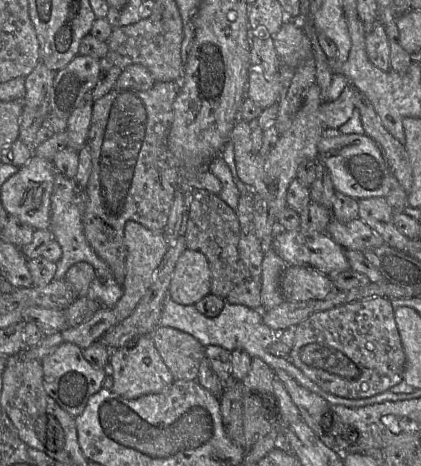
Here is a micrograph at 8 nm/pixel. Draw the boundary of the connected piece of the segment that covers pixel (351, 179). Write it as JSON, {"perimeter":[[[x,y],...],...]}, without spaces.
{"perimeter":[[[366,134],[325,135],[318,143],[318,157],[326,166],[334,189],[357,200],[386,197],[393,174],[378,144]]]}

